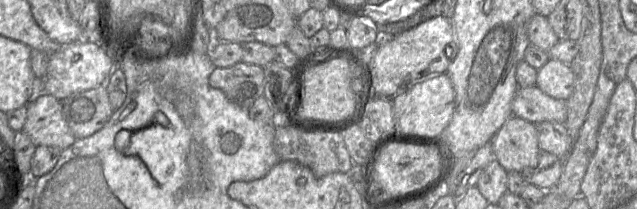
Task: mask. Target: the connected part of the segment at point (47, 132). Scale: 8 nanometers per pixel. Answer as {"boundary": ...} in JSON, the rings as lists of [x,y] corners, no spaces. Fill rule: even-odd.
{"boundary":[[[37,93],[27,104],[23,131],[38,145],[66,149],[76,137],[66,122],[61,101],[47,93]]]}

